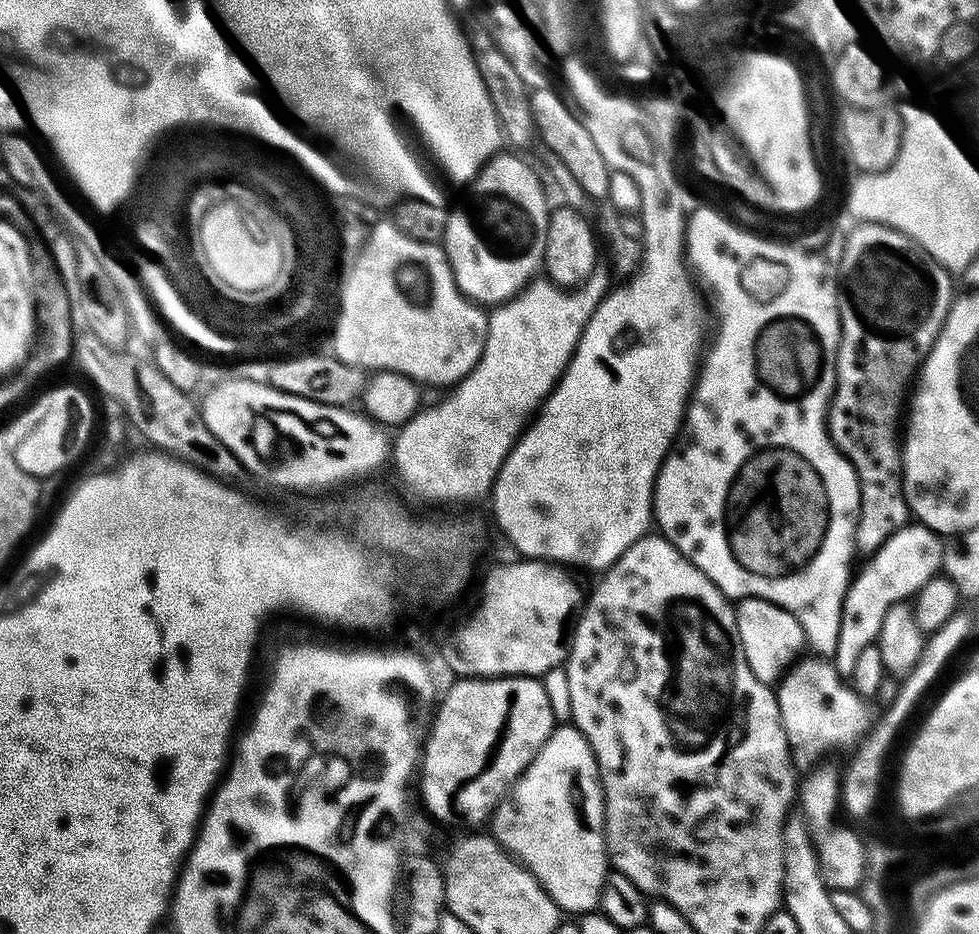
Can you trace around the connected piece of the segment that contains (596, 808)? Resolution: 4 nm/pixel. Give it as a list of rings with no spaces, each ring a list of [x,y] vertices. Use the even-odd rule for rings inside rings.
[[[557,726],[553,728],[550,738],[544,743],[542,750],[538,750],[534,762],[530,762],[530,766],[520,775],[520,779],[516,781],[510,793],[512,805],[508,805],[508,802],[501,803],[500,807],[496,809],[494,815],[491,817],[490,825],[492,824],[493,830],[491,829],[491,831],[494,833],[500,847],[519,858],[529,871],[535,873],[536,879],[544,885],[544,888],[548,891],[548,896],[551,897],[561,910],[565,913],[576,912],[575,914],[583,914],[593,911],[599,905],[600,893],[604,891],[604,882],[610,875],[610,861],[606,847],[606,837],[604,835],[604,792],[600,789],[600,771],[584,735],[574,726],[567,727]]]

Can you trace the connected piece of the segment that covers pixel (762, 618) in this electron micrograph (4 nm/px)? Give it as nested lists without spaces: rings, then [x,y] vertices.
[[[740,602],[735,605],[738,634],[746,662],[754,670],[754,678],[763,684],[775,685],[805,651],[804,631],[799,622],[785,608],[767,602]]]

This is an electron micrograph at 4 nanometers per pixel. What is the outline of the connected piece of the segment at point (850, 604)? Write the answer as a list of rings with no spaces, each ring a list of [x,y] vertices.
[[[919,522],[909,523],[892,535],[878,551],[871,553],[869,560],[872,561],[860,573],[855,573],[854,579],[848,585],[848,593],[844,596],[844,605],[840,611],[834,667],[841,677],[851,677],[854,662],[858,662],[862,650],[877,643],[882,618],[886,618],[886,610],[915,597],[920,588],[926,586],[926,582],[937,579],[946,551],[946,544],[940,540],[943,539],[931,528],[926,528]]]

